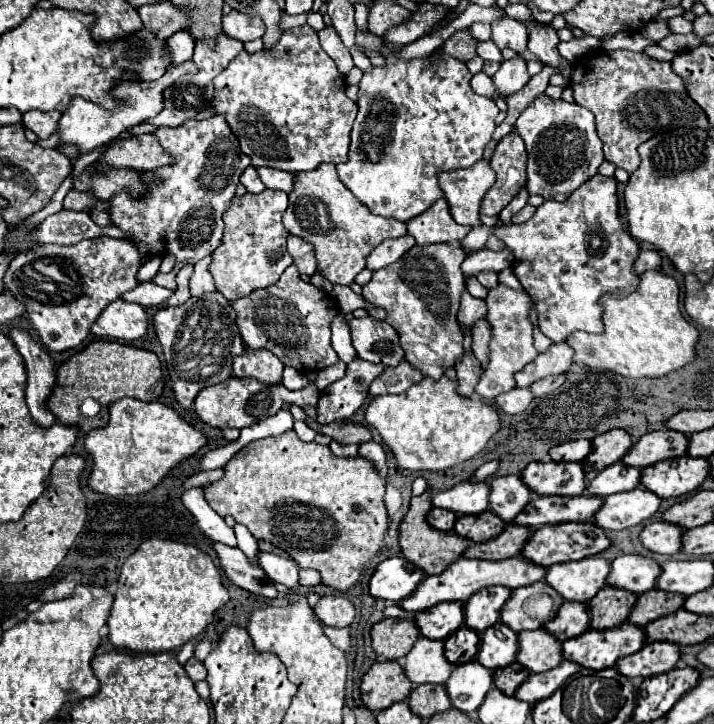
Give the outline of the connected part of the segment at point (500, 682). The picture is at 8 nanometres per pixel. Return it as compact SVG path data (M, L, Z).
M513 662L511 666L505 666L505 668L497 668L493 672L495 686L503 690L507 696L513 696L517 688L527 680L527 676L529 676L529 670L525 670L519 662Z

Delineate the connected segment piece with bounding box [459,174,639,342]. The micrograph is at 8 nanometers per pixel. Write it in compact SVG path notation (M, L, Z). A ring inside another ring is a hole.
M595 174L565 202L545 200L535 210L531 220L519 226L473 226L459 244L467 252L477 252L485 248L489 236L497 236L501 242L505 242L505 246L517 254L517 262L536 260L533 270L521 263L515 265L513 271L535 302L541 332L553 342L567 340L567 336L575 330L603 332L603 308L599 298L605 292L629 292L637 288L637 272L631 270L631 264L637 258L639 246L619 220L615 178ZM593 236L599 238L599 246L593 246Z

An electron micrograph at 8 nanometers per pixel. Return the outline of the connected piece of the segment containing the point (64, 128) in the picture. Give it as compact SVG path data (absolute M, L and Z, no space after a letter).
M183 62L179 66L169 66L169 70L153 82L123 82L121 86L117 86L115 90L111 90L113 100L117 102L115 108L101 108L99 104L93 104L89 100L83 98L73 98L73 102L69 104L69 108L63 112L59 126L57 126L57 134L59 134L59 144L57 150L63 150L63 146L73 144L79 152L79 156L93 152L95 148L111 142L113 138L117 138L123 130L141 124L145 120L151 120L159 110L161 110L161 102L163 102L163 90L167 86L171 86L177 78L185 76L185 74L195 74L197 68L193 62Z

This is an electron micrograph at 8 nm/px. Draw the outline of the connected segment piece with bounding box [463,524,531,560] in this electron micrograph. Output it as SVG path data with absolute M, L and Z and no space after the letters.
M507 524L497 538L489 542L481 542L481 544L471 542L463 556L481 558L481 560L505 560L505 558L521 554L525 540L529 540L529 536L531 536L531 528Z

